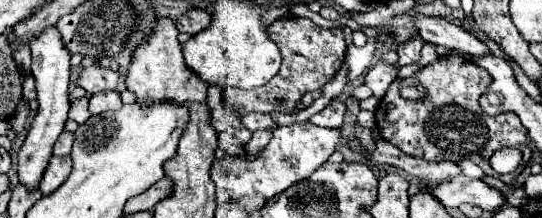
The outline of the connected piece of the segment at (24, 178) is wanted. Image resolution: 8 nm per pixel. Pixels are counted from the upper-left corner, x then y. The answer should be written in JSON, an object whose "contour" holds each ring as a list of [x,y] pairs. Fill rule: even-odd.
{"contour":[[[55,26],[45,28],[35,40],[29,42],[29,50],[33,54],[33,78],[37,82],[37,102],[39,110],[35,114],[35,120],[29,128],[29,134],[19,150],[19,168],[17,176],[19,182],[27,190],[39,190],[39,182],[43,178],[43,172],[49,164],[53,144],[57,142],[59,134],[63,132],[63,126],[67,122],[67,110],[69,110],[69,100],[67,100],[67,86],[69,86],[69,74],[71,74],[71,64],[67,54],[67,46],[59,36],[59,30]]]}

